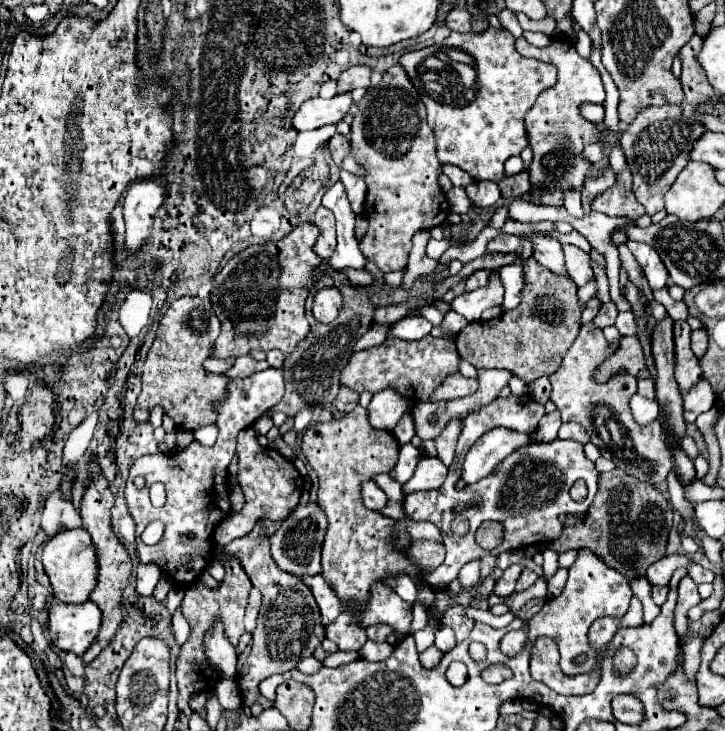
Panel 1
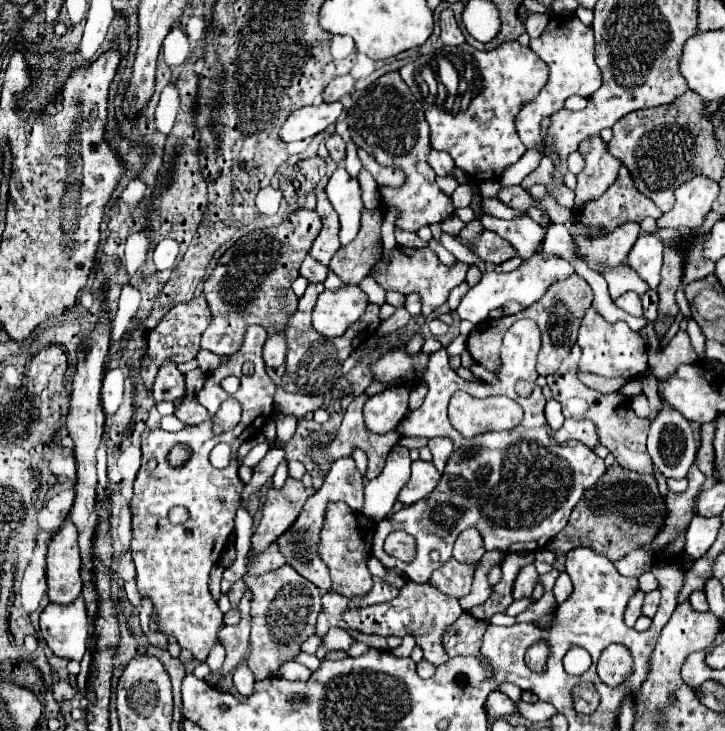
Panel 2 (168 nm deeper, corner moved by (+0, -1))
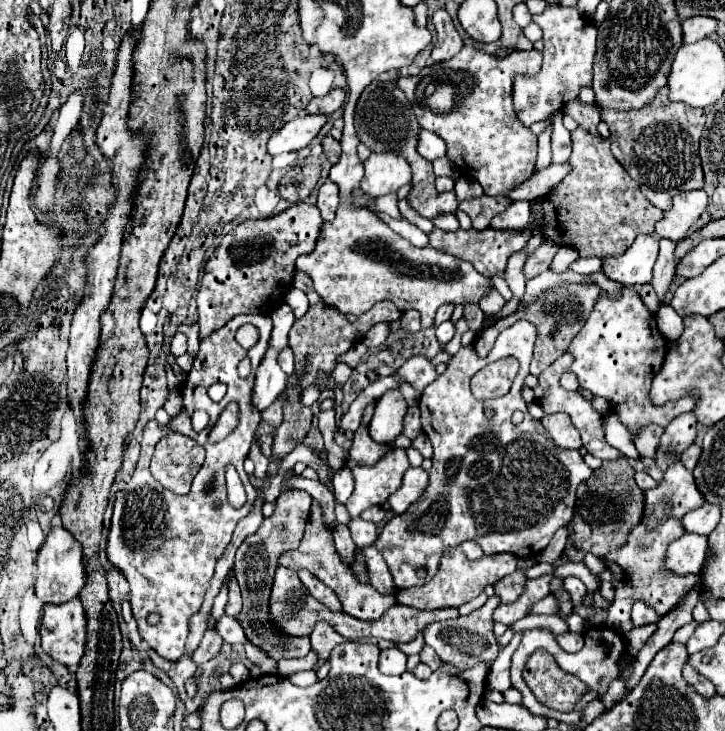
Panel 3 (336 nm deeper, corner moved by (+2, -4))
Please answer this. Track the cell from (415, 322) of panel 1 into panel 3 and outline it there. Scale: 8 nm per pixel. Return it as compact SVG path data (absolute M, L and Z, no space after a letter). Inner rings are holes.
M452 321L440 323L440 325L436 327L436 339L438 339L440 343L448 343L448 341L452 339L452 335L454 335L454 323L452 323Z

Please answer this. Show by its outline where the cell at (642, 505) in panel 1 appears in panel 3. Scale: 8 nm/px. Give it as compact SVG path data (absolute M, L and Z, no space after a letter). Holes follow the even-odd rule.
M626 459L604 461L588 481L582 481L578 485L576 513L568 523L568 541L578 551L588 551L596 557L604 557L628 541L628 533L634 525L640 523L642 517L644 489L636 485L632 465Z

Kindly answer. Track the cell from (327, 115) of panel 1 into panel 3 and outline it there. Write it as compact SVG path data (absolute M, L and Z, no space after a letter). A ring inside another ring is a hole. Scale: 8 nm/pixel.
M298 115L292 121L288 121L282 129L278 129L270 141L268 141L268 153L288 153L288 151L300 151L306 145L312 143L312 139L318 135L318 131L328 121L326 115Z

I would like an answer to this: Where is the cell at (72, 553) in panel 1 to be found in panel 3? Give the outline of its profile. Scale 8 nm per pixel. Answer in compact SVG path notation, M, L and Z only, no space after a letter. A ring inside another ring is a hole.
M64 527L50 529L46 535L46 543L38 551L38 575L36 575L36 597L42 603L66 603L70 599L76 599L80 595L80 589L84 587L86 581L86 569L82 561L82 549L80 543L74 541L72 533L68 533Z

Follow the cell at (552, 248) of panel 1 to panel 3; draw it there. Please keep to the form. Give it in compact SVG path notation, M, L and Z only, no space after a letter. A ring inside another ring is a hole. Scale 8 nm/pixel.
M514 201L504 213L492 217L490 227L500 231L526 231L530 225L530 203Z

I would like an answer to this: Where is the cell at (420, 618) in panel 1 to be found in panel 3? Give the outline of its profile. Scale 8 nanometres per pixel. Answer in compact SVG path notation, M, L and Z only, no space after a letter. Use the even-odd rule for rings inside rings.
M384 649L380 653L380 671L386 675L400 675L406 671L406 655L398 649Z

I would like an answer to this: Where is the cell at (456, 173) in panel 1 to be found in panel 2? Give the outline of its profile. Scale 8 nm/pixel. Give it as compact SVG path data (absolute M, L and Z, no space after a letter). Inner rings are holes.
M430 150L430 154L428 154L428 164L430 164L432 170L436 172L436 176L450 176L450 170L454 168L454 162L452 162L450 154L438 152L438 150Z

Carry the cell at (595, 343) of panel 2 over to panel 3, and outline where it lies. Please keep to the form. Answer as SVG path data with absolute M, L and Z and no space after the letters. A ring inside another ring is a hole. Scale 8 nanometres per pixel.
M624 287L618 299L608 299L606 295L600 297L582 327L582 331L572 339L568 351L574 355L574 363L570 371L578 377L580 387L592 391L592 395L600 395L612 403L612 409L618 413L620 421L630 429L632 435L638 429L656 423L668 425L674 417L692 411L694 399L686 397L666 405L664 409L656 409L648 401L652 377L660 371L660 365L666 357L666 339L656 329L656 337L652 331L654 315L644 307L638 293ZM640 321L640 325L636 323Z

